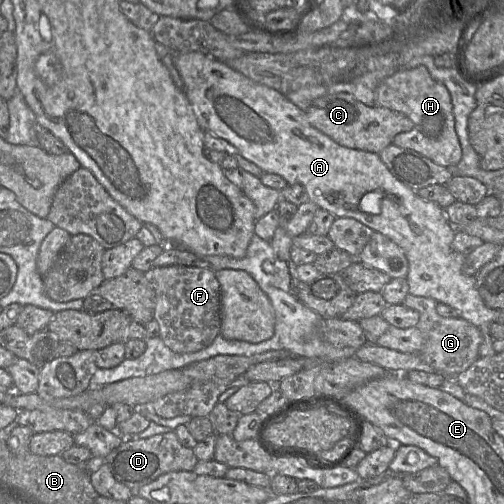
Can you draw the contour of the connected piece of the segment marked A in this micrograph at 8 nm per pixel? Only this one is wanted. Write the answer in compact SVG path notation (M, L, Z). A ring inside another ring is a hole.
M186 52L175 54L175 65L183 80L183 91L204 131L234 145L239 154L261 168L264 173L278 174L288 185L302 185L309 201L319 208L327 210L337 218L353 218L390 238L408 260L409 271L406 279L409 293L432 298L457 310L460 318L467 320L481 331L483 340L479 348L480 357L496 354L492 347L494 339L490 335L489 326L500 310L485 305L477 290L475 276L462 273L462 265L467 254L459 253L452 247L457 228L447 219L445 209L434 202L422 199L414 190L395 178L378 153L339 145L313 127L308 122L305 111L294 105L285 95L254 82L226 63L201 52Z

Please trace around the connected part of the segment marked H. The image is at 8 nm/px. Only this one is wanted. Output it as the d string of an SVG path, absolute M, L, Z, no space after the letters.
M424 66L399 71L382 80L376 89L376 105L406 115L414 124L408 132L397 134L392 143L429 158L437 165L454 168L462 158L455 130L453 105L448 89L435 81Z

